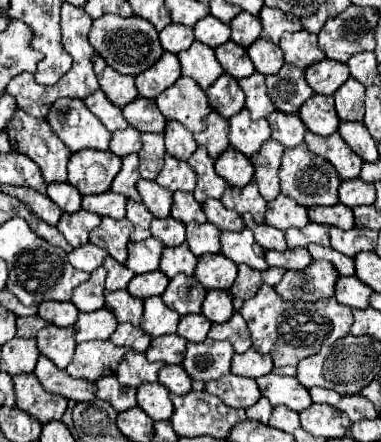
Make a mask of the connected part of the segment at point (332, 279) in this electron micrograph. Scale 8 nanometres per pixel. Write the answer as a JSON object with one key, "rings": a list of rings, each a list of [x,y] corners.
{"rings":[[[312,261],[304,271],[286,271],[282,281],[274,287],[282,299],[288,301],[320,301],[334,295],[338,271],[330,261]]]}

